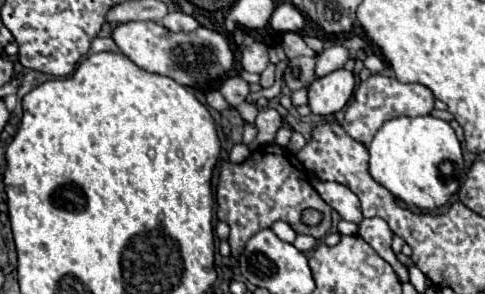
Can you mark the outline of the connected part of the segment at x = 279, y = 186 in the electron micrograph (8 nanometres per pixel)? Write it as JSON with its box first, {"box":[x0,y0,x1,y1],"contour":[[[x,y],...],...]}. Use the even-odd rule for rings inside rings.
{"box":[216,144,333,256],"contour":[[[276,144],[260,146],[252,152],[252,156],[242,164],[224,162],[220,170],[220,180],[216,188],[216,216],[218,220],[224,220],[230,226],[231,252],[239,256],[244,250],[246,240],[254,236],[254,232],[268,228],[270,218],[272,220],[286,220],[298,234],[312,234],[316,239],[325,237],[332,225],[333,209],[314,192],[314,188],[304,178],[304,168],[300,160],[288,150],[280,148]],[[314,208],[324,218],[316,226],[308,226],[302,222],[302,212]]]}

